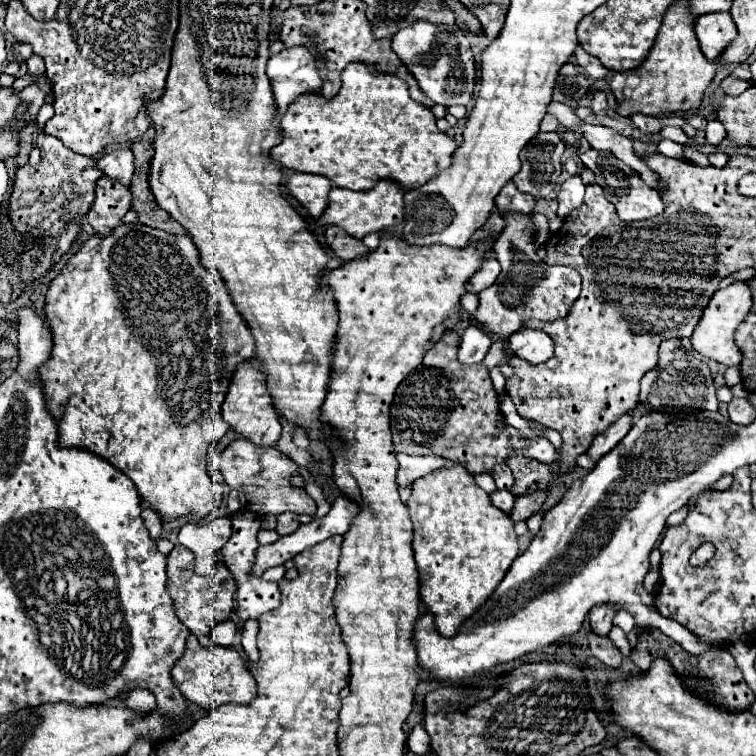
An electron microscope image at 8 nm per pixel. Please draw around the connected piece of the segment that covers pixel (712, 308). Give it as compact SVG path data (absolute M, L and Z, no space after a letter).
M734 281L726 289L716 291L712 295L708 307L704 309L704 315L702 315L698 327L694 329L694 333L690 337L692 347L696 351L700 351L702 355L706 355L714 361L720 361L728 367L740 365L742 353L738 353L738 347L734 345L734 333L736 333L738 325L746 319L746 313L750 313L750 307L752 307L752 293L750 293L748 281Z

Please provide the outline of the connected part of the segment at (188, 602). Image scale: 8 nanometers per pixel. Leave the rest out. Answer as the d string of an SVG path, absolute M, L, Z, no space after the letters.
M176 545L172 553L168 555L168 589L170 595L174 597L174 611L180 621L194 633L204 647L214 647L216 641L208 639L212 637L212 627L220 621L230 619L232 615L232 603L234 603L234 593L236 593L236 581L232 573L224 567L224 561L216 561L216 569L210 577L202 577L194 573L194 553L186 549L184 545Z

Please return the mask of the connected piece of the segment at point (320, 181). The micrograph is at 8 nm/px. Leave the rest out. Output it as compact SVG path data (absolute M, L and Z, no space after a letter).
M294 173L288 179L290 193L310 211L312 217L320 217L328 205L328 193L332 189L330 179L306 173Z

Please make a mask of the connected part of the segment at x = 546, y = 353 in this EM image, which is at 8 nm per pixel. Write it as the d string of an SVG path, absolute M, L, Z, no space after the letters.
M526 329L510 335L510 349L516 357L526 359L532 365L546 363L554 355L554 341L548 337L548 333L540 329Z

